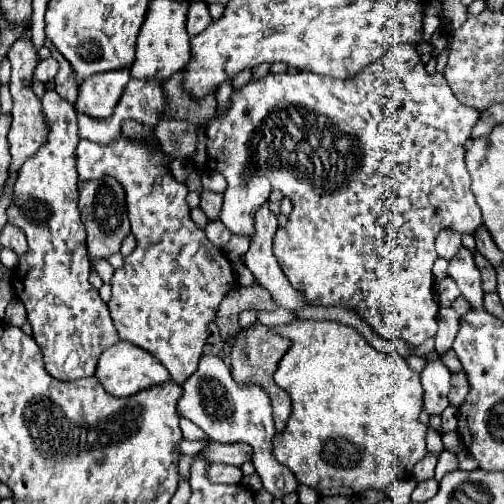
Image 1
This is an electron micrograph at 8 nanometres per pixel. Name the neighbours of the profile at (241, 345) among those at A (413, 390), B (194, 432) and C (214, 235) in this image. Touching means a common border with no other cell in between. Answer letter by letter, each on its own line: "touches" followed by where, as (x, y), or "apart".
A: touches (276, 370)
B: apart
C: apart

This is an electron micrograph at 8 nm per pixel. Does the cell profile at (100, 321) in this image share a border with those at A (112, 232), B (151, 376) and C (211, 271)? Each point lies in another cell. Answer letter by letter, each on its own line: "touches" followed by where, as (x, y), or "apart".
A: touches (82, 222)
B: touches (101, 353)
C: touches (113, 322)

